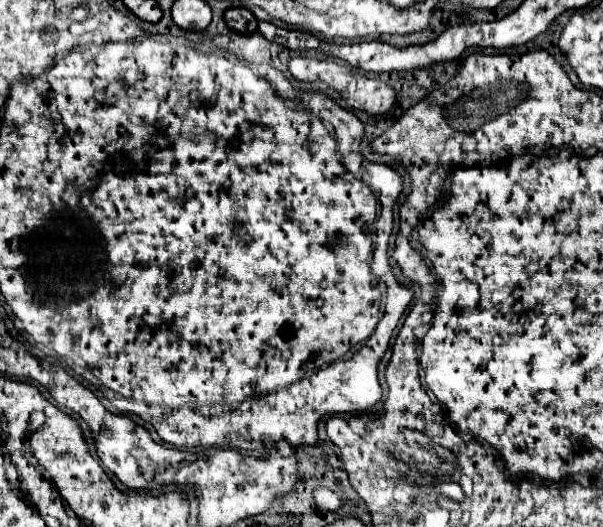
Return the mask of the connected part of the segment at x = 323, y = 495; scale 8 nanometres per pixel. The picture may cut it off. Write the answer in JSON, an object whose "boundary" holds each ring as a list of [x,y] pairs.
{"boundary":[[[326,487],[314,489],[314,501],[316,501],[316,505],[322,505],[328,511],[336,511],[340,507],[340,497]]]}

